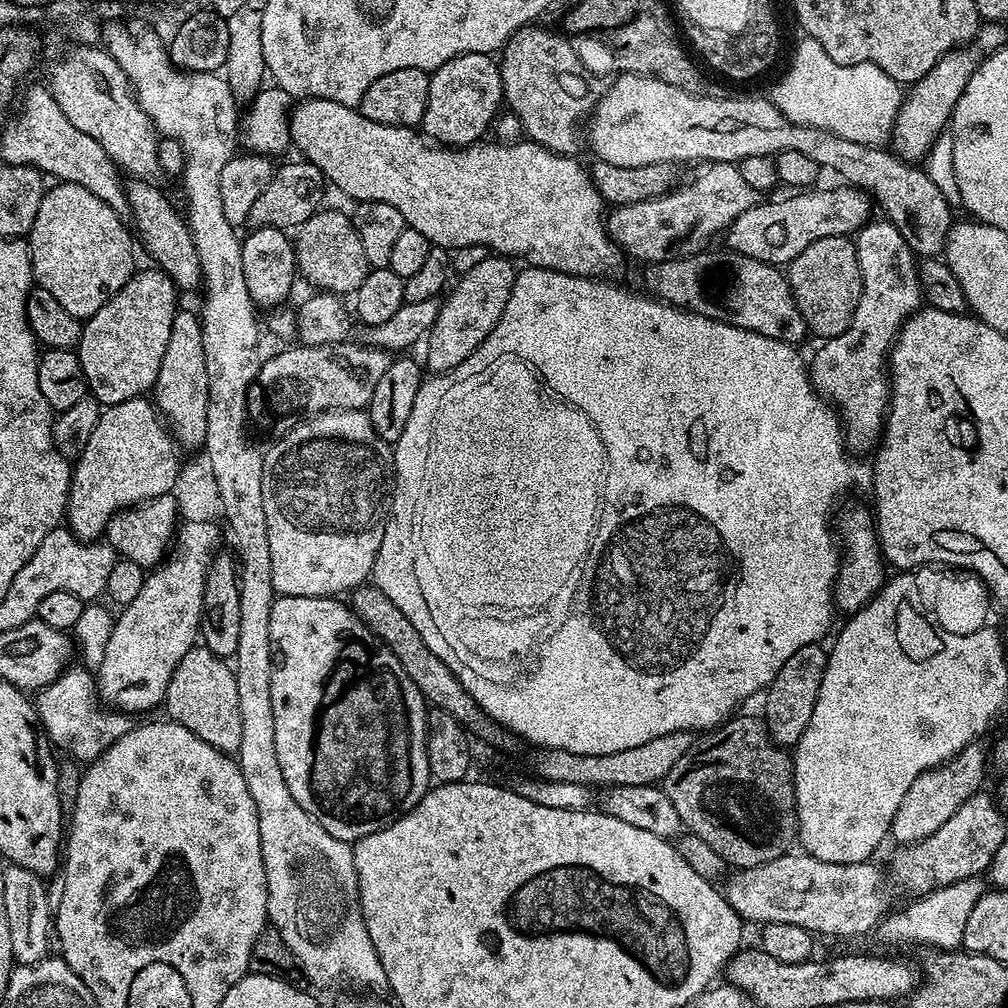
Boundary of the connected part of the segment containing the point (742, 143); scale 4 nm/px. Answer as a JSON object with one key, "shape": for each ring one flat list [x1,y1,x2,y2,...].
{"shape":[[626,72,617,75,617,80,611,81,610,87,604,93,604,97,597,100,596,107,590,113,590,119,586,124,586,144,592,147,593,157,596,160,605,160,614,166,650,166,651,164,670,164,675,165,676,160,696,160,695,162,726,162,727,164,736,164,746,158,754,156,775,157,777,152,785,152,786,150,798,150,798,154,806,154,806,158,811,158,815,164,819,164,821,169,837,172,841,176,841,181,847,182,849,185,855,186,861,190,865,190,875,201,878,208,881,208,883,215,889,220,898,231,903,234,905,242,910,246,910,250,916,253,920,258,936,258,944,251,944,244,948,240,948,231,952,229,954,223,953,205,949,204,947,198,942,194,942,190,938,190,938,186,934,186,934,182,928,177,927,171,923,167,917,166,915,163,900,159,895,152,884,146,873,146,871,144,859,144,858,142,850,142,850,138,842,138,838,134,828,132,824,128,811,128,808,124,795,124,794,121,788,120,777,110,776,105,772,103,767,95,764,96,727,96,721,94,718,96,695,96,686,90,682,90,678,86,674,86,670,82,662,82,653,76,639,76,636,72]]}

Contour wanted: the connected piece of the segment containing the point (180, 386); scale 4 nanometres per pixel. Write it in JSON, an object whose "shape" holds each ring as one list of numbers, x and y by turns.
{"shape":[[177,311,174,324,170,326,170,342,166,342,166,354,162,358,162,366,158,370,154,403,172,433,172,439,181,449,203,449,206,438,206,406,208,405,208,379,206,378,206,354,202,354,202,326,200,317,195,311]]}

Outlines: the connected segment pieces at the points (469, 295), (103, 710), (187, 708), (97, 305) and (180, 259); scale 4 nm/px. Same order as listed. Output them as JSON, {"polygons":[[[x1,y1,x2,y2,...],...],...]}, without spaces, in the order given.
{"polygons":[[[488,254,485,260,480,260,456,285,451,285,450,291,443,297,440,309,438,310,438,318,428,329,426,337,426,345,428,349,424,352,423,363,428,363,427,371,432,374,441,372,449,372,458,367,462,362,466,362,466,358,470,358,470,354,474,354,474,350,482,343,490,334,490,330,494,330,494,326,498,326,498,318,502,318,502,310,506,310,506,302,510,302,510,290,514,290,514,282,518,271,517,265,513,263,507,256,499,254]],[[66,667,56,680,37,691,34,707,44,735,59,751,61,748,76,760,91,762,99,758,111,744,118,742,118,738,129,732,134,724,128,721,131,719,125,713,117,712,102,703,95,675,87,667,74,667]],[[193,646,186,654,186,658,178,662,170,678,170,686,164,695,163,703,168,704,167,715,170,719,176,724,186,726,190,734,198,734,202,742,210,742,210,746,214,746,220,752,239,753,242,742,242,714,238,710,238,682,235,671,230,667,227,659,215,656,205,646]],[[63,182,55,186,57,188,49,187,45,191,42,206,38,206,38,218,34,218,34,226,26,237,28,252,32,256,32,278,38,287,50,290,50,295,67,312,83,322,98,310,102,310,102,306,106,306,106,302,114,298,114,294,118,294,118,290,122,290,122,286,126,286,126,282,132,277,134,236,120,215,110,206,106,206,102,198,90,194,90,190]],[[133,179,131,183,126,188,128,210,139,243,140,240,144,243,145,250,157,260,153,261,160,271,176,283,181,293,192,292,195,288,197,291,202,284,202,266,198,262,198,250,194,247,194,238,190,234,185,217,176,213,171,202,155,188,155,183,137,179]]]}

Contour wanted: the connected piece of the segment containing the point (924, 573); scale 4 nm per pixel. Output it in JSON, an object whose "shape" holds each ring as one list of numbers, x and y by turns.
{"shape":[[925,566,907,569,905,575,912,580,912,585,922,597,926,618,938,630,946,630,955,636,973,636,978,630,993,623,994,601,988,587,975,572,951,566]]}

